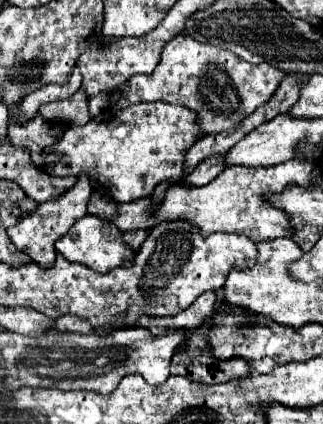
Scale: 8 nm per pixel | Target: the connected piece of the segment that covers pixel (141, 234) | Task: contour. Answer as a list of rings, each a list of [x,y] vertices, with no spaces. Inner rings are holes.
[[[137,229],[137,231],[133,231],[133,233],[131,233],[131,231],[129,231],[129,233],[123,233],[123,239],[127,239],[127,243],[129,243],[131,247],[135,247],[135,251],[137,251],[137,249],[141,247],[141,243],[145,241],[147,235],[149,235],[149,231],[139,231],[139,229]]]

